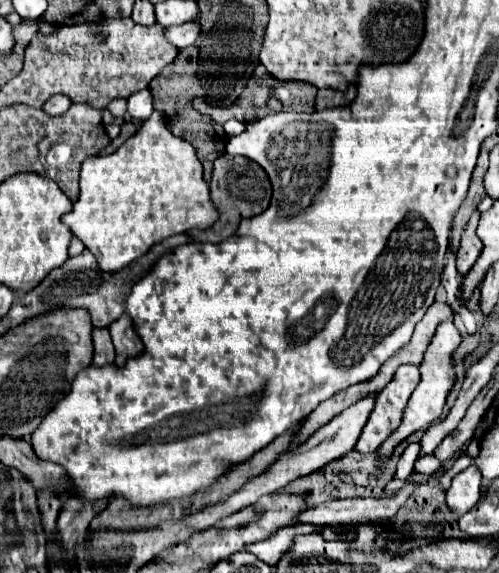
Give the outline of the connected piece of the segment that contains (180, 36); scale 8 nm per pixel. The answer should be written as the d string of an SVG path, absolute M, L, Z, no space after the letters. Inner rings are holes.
M186 22L182 26L170 26L170 28L166 28L164 36L170 44L178 44L178 50L188 48L198 38L198 24Z

